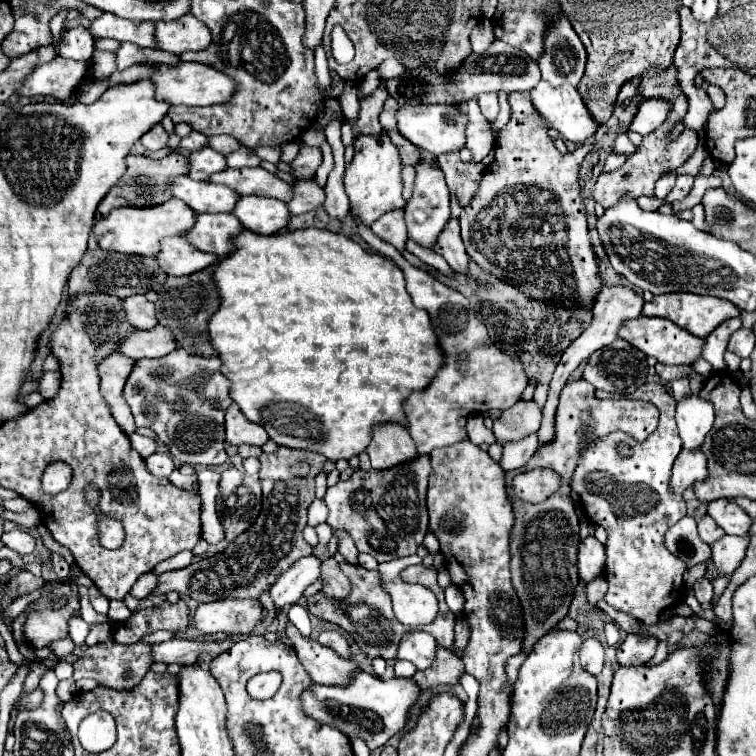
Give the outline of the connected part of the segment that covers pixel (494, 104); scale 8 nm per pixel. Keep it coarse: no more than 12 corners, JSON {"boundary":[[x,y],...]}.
{"boundary":[[496,94],[478,96],[482,114],[490,122],[496,120],[498,96]]}

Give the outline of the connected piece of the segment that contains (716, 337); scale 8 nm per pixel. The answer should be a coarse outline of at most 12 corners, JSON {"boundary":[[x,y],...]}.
{"boundary":[[724,320],[704,338],[702,358],[714,370],[726,370],[726,340],[742,320]]}

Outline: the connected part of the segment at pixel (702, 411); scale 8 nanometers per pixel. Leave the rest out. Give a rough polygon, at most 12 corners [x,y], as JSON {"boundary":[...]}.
{"boundary":[[696,394],[676,404],[684,448],[698,448],[714,422],[714,406]]}

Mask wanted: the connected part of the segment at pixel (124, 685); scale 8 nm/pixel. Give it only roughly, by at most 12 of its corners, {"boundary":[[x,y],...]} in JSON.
{"boundary":[[102,642],[74,664],[74,680],[130,690],[150,646]]}

